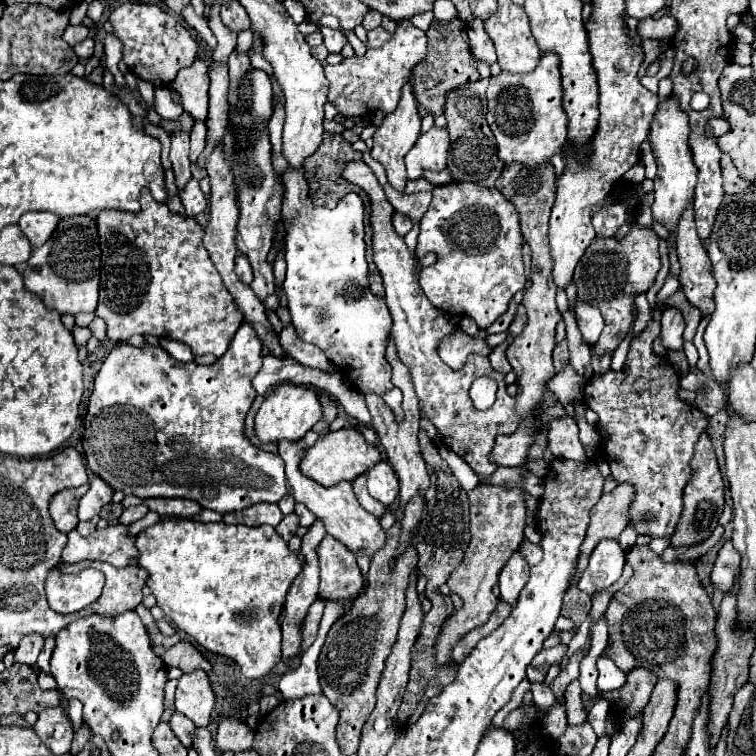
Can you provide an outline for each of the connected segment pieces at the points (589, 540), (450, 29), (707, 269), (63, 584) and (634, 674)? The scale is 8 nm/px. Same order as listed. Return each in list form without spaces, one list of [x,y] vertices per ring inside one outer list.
[[[619,484],[615,490],[601,496],[597,506],[591,510],[591,522],[587,528],[585,542],[581,546],[581,556],[577,564],[577,576],[571,584],[577,584],[581,570],[585,570],[585,564],[593,552],[593,548],[605,540],[605,538],[617,538],[625,526],[629,516],[629,504],[633,502],[635,488],[633,484]]]
[[[433,20],[427,30],[427,38],[429,38],[427,56],[411,70],[411,84],[415,88],[421,116],[425,116],[427,112],[433,112],[437,116],[437,114],[443,114],[445,110],[445,92],[465,82],[479,80],[479,72],[471,66],[467,24],[463,24],[461,20],[451,20],[451,22]]]
[[[687,206],[677,226],[677,252],[679,252],[679,282],[687,300],[701,310],[701,316],[713,314],[713,266],[703,248],[693,220],[693,208]]]
[[[94,568],[84,569],[78,574],[51,570],[45,580],[49,608],[53,608],[57,614],[79,612],[97,600],[104,583],[104,574]]]
[[[633,668],[627,674],[627,682],[625,682],[623,688],[613,690],[613,692],[601,692],[593,700],[587,694],[583,694],[585,712],[589,712],[589,708],[601,696],[601,698],[605,698],[611,704],[611,714],[617,718],[617,724],[621,728],[627,720],[643,714],[645,706],[649,704],[649,698],[651,698],[651,692],[655,688],[655,682],[657,682],[657,676],[653,672],[649,672],[645,668]]]

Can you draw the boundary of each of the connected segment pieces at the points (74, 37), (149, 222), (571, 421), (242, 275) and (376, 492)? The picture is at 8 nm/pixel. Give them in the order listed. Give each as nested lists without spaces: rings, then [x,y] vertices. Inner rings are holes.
[[[83,24],[69,26],[69,28],[65,30],[65,34],[63,34],[63,40],[65,40],[67,44],[71,44],[71,46],[75,46],[77,42],[81,42],[81,40],[85,40],[85,38],[87,38],[87,26],[83,26]]]
[[[151,196],[143,198],[141,212],[103,210],[97,216],[101,238],[101,290],[95,314],[107,322],[107,336],[113,342],[125,342],[133,334],[153,334],[157,338],[173,338],[191,346],[195,356],[215,354],[217,358],[229,348],[243,314],[237,310],[233,296],[223,286],[223,280],[203,248],[203,226],[197,220],[173,214],[165,204],[155,202]]]
[[[563,416],[553,418],[547,424],[547,438],[553,456],[571,458],[571,460],[587,460],[583,452],[583,444],[579,442],[579,428],[575,418]]]
[[[237,254],[237,260],[235,260],[235,272],[237,272],[237,276],[239,276],[239,280],[241,280],[243,284],[251,284],[251,282],[253,282],[253,268],[251,268],[247,256]]]
[[[379,462],[367,472],[367,488],[375,500],[391,506],[399,496],[399,478],[387,462]]]

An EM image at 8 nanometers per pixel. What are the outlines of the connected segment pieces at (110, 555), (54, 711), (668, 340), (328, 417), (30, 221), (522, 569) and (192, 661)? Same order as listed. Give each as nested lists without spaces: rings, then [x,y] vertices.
[[[117,524],[105,530],[95,530],[91,536],[81,536],[77,530],[69,532],[69,542],[63,548],[61,562],[73,564],[81,560],[101,560],[111,566],[127,566],[139,558],[135,546],[137,536],[127,534],[127,526]]]
[[[47,708],[39,712],[33,730],[53,754],[69,752],[73,740],[73,726],[63,708]]]
[[[673,308],[663,310],[661,314],[661,344],[665,352],[683,350],[683,316],[681,312],[673,312]]]
[[[321,394],[321,404],[323,404],[323,418],[321,418],[321,428],[313,428],[317,434],[327,434],[329,432],[329,426],[331,422],[337,418],[339,414],[339,408],[337,408],[337,402],[331,400],[327,394]]]
[[[27,212],[19,220],[19,228],[29,238],[31,246],[37,248],[37,246],[43,246],[49,240],[49,236],[51,236],[53,228],[57,226],[57,222],[59,222],[59,218],[55,214]]]
[[[515,552],[499,576],[501,600],[515,606],[519,600],[519,594],[527,582],[529,582],[529,564],[525,564],[525,560],[521,560],[519,552]]]
[[[177,642],[175,646],[167,648],[163,652],[163,660],[167,666],[175,666],[181,672],[193,672],[193,670],[211,670],[211,664],[199,654],[199,650],[189,642]]]

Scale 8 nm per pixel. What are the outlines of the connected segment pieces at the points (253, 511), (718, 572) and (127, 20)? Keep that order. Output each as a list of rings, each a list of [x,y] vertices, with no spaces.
[[[267,502],[253,504],[245,510],[229,512],[223,516],[223,522],[227,522],[227,524],[245,524],[245,526],[263,526],[263,524],[277,526],[281,520],[283,520],[283,514],[281,514],[279,506],[267,504]]]
[[[731,540],[723,544],[723,548],[719,550],[717,554],[717,560],[715,560],[715,566],[713,566],[713,574],[711,574],[711,580],[713,580],[713,588],[721,590],[721,592],[727,592],[729,588],[733,588],[735,580],[739,578],[741,574],[741,568],[739,568],[739,552],[733,548]]]
[[[125,2],[111,14],[109,22],[113,26],[113,34],[123,44],[123,62],[131,66],[139,78],[149,80],[153,86],[169,84],[181,68],[191,66],[197,58],[197,42],[191,32],[155,4]]]

